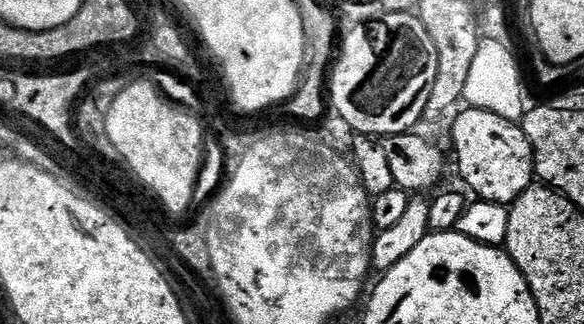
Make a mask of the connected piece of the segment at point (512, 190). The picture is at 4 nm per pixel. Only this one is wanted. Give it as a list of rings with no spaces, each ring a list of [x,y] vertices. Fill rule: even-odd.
[[[476,107],[460,110],[455,117],[451,143],[455,146],[459,175],[467,182],[466,190],[484,203],[515,203],[517,197],[530,189],[537,179],[533,145],[529,145],[529,137],[522,126],[510,123],[505,117],[497,117],[497,113]]]

